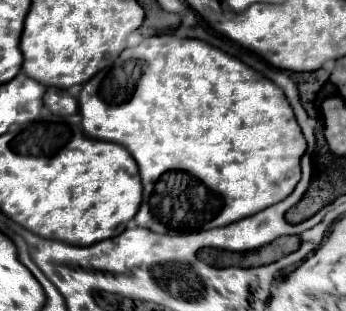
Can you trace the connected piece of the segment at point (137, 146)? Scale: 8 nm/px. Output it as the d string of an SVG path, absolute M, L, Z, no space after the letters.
M163 33L163 35L153 35L143 39L137 47L125 49L111 67L99 71L93 79L89 79L81 93L79 93L79 113L83 117L83 131L87 137L101 139L101 141L113 141L119 145L125 145L133 159L139 165L141 173L141 183L143 183L143 203L139 213L135 215L135 223L143 225L155 233L191 233L191 231L201 231L201 229L215 229L215 227L225 227L231 225L243 217L255 215L261 209L275 205L277 201L283 201L297 185L301 167L299 159L305 153L305 137L301 133L301 127L295 121L293 109L289 101L285 101L285 95L281 93L281 87L277 87L273 81L259 77L256 72L246 64L221 49L201 41L201 39L187 39L187 37L177 37L173 33Z

